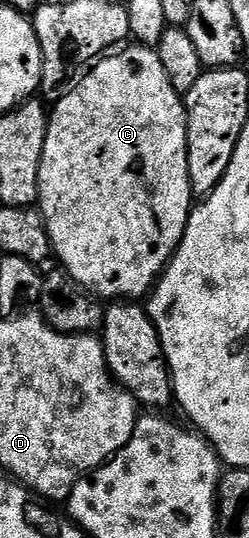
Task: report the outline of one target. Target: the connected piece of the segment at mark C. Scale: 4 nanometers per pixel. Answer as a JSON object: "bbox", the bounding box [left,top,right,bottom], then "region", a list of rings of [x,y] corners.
{"bbox":[37,42,195,302],"region":[[[138,42],[132,46],[134,48],[125,46],[112,54],[100,57],[66,91],[65,97],[52,105],[49,112],[47,138],[43,142],[43,158],[39,166],[39,194],[37,195],[39,211],[45,220],[49,237],[53,243],[54,257],[59,264],[61,260],[60,267],[69,273],[76,284],[80,284],[85,291],[109,302],[137,302],[150,295],[151,289],[156,285],[166,264],[172,258],[173,251],[183,238],[185,227],[189,221],[189,213],[195,204],[187,166],[187,122],[189,117],[185,110],[182,93],[177,92],[175,86],[171,86],[171,78],[167,78],[167,70],[163,70],[163,62],[159,62],[156,47],[145,47],[144,44]]]}

